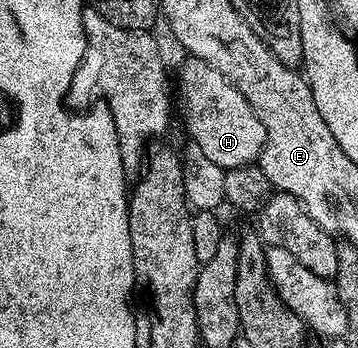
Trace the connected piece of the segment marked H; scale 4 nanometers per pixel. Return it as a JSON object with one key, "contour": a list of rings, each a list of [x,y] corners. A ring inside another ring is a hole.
{"contour":[[[194,57],[184,60],[183,68],[179,71],[177,107],[183,110],[183,123],[191,133],[190,142],[196,143],[209,161],[225,169],[252,166],[267,140],[267,130],[259,115],[216,67]]]}

